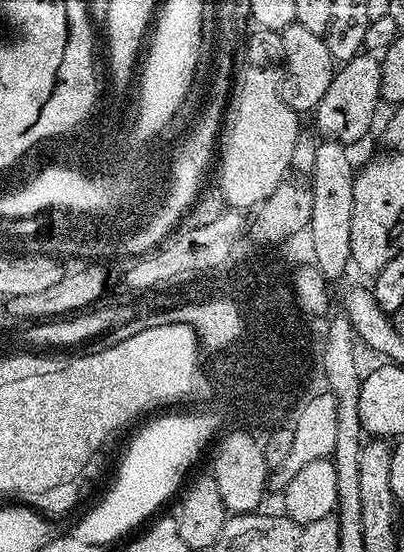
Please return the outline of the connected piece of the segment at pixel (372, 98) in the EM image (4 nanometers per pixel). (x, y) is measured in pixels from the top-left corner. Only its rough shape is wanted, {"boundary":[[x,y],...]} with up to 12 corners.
{"boundary":[[362,51],[334,72],[315,110],[322,138],[370,136],[381,62]]}

